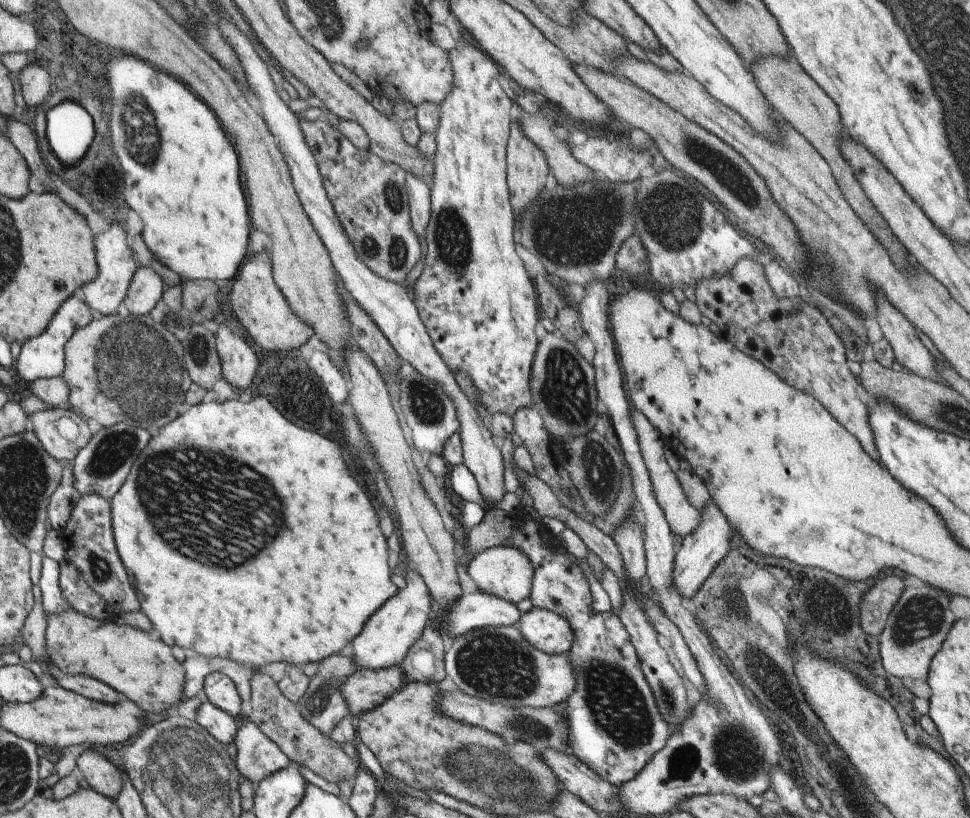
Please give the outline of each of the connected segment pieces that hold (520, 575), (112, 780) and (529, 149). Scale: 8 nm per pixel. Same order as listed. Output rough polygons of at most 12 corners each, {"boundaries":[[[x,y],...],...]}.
{"boundaries":[[[511,544],[465,567],[477,590],[511,604],[529,596],[533,568]],[[92,748],[75,760],[91,790],[117,800],[118,768]],[[511,120],[506,186],[513,216],[550,182],[543,152]]]}

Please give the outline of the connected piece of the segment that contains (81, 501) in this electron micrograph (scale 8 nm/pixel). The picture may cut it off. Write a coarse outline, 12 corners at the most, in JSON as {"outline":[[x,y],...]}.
{"outline":[[74,498],[63,527],[67,561],[106,605],[137,612],[119,560],[110,506]]}

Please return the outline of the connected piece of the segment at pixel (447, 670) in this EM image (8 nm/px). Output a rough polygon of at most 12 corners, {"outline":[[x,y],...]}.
{"outline":[[516,625],[469,630],[439,660],[465,696],[558,708],[567,656]]}

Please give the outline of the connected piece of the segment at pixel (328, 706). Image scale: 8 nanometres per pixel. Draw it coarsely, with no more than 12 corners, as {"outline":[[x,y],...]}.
{"outline":[[350,651],[319,662],[297,701],[303,720],[329,736],[347,716],[339,686],[357,666]]}

